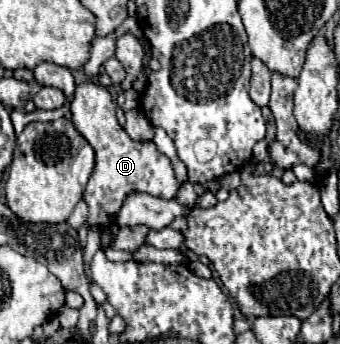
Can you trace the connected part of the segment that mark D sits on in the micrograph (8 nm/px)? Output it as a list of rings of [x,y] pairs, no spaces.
[[[90,80],[80,82],[70,102],[70,114],[74,128],[78,128],[78,132],[88,140],[88,144],[96,152],[96,166],[84,192],[84,200],[90,208],[88,224],[98,224],[102,226],[102,230],[112,226],[116,212],[122,206],[122,200],[130,192],[148,192],[156,198],[166,200],[176,196],[180,184],[174,176],[174,168],[168,156],[160,154],[154,142],[134,142],[120,128],[116,120],[116,104],[112,102],[112,96],[104,86],[94,84]]]

